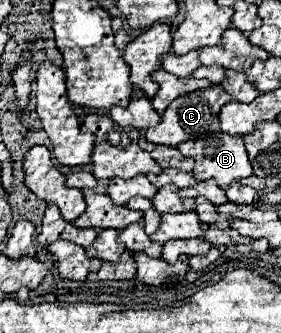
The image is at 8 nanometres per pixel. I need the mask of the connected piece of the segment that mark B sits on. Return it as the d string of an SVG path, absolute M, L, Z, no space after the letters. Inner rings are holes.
M218 134L218 136L212 136L212 138L198 138L198 140L188 140L188 142L182 142L178 146L178 150L182 152L182 156L186 158L192 158L196 164L194 164L194 178L196 180L208 180L208 178L214 178L218 182L218 186L222 190L228 190L230 182L234 180L240 180L240 178L246 178L246 176L252 176L252 164L250 164L250 158L248 158L248 152L242 144L242 136L230 136L230 134Z

